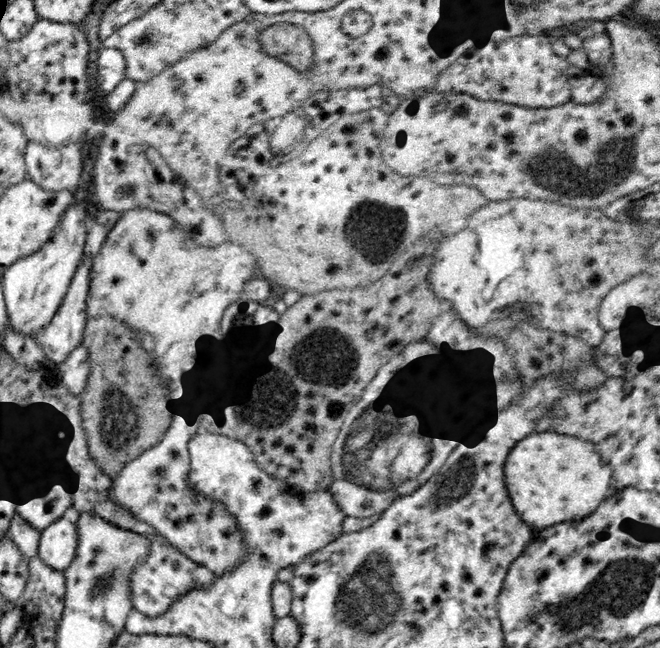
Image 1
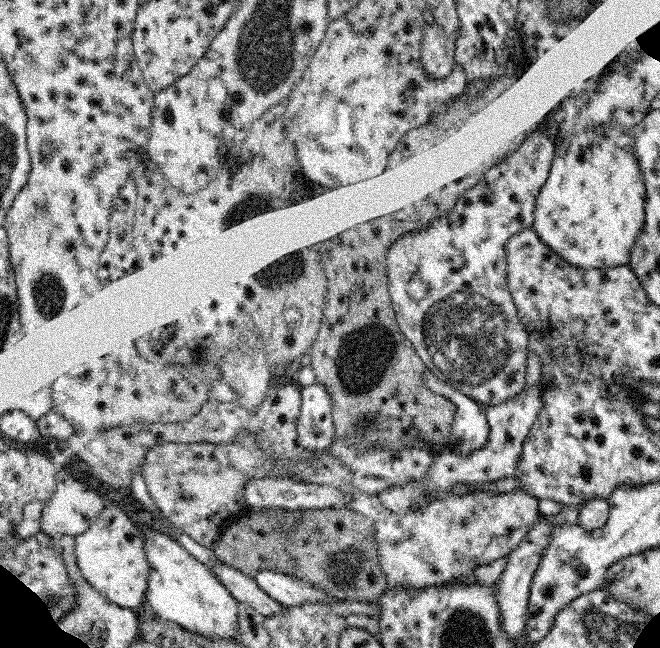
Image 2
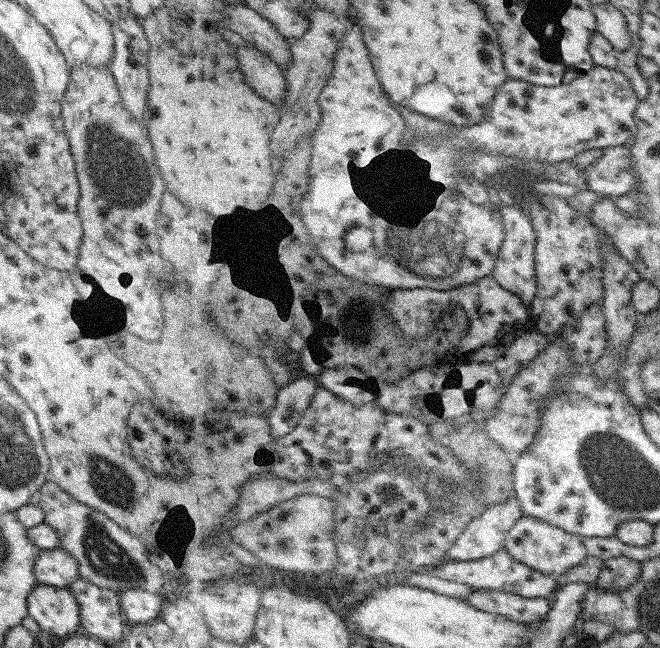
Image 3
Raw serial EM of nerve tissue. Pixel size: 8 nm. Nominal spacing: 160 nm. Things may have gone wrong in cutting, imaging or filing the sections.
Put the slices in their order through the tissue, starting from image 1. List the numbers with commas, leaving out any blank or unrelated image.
1, 2, 3

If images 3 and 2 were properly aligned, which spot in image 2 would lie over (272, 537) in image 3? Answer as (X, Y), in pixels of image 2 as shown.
(160, 469)

